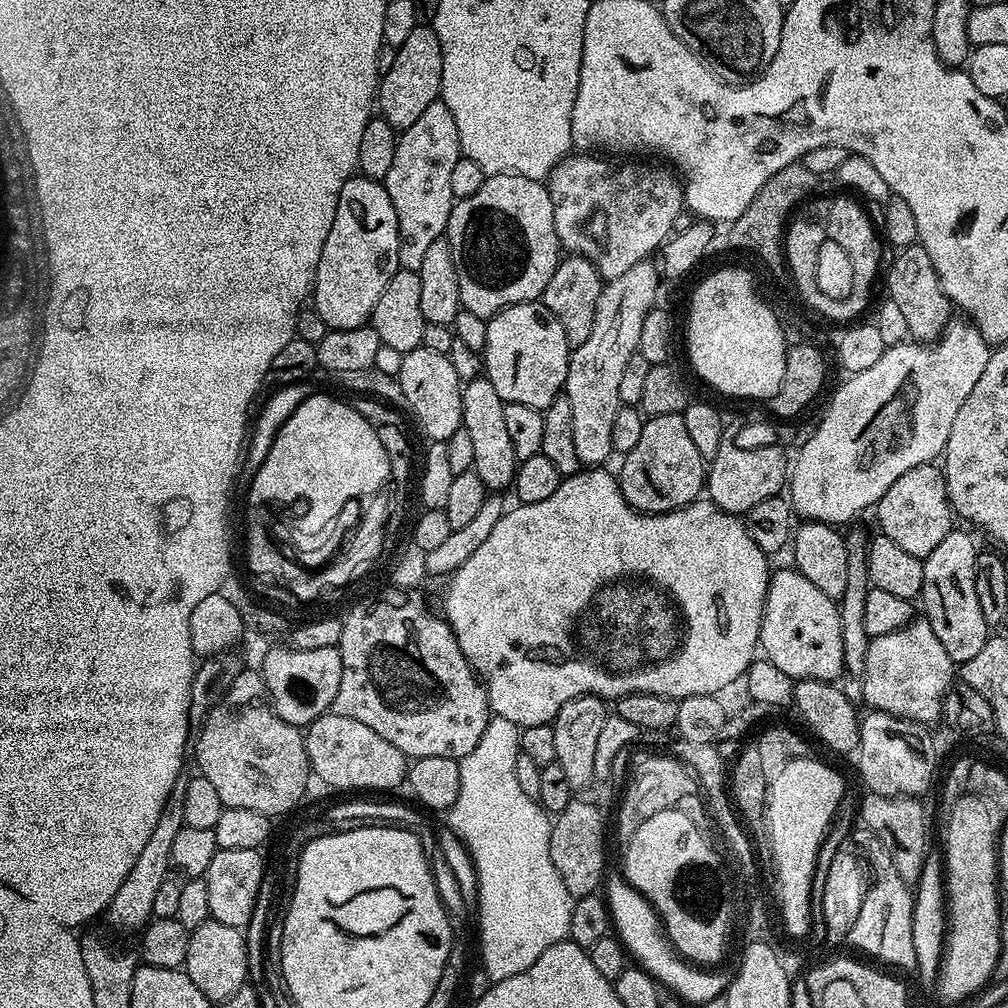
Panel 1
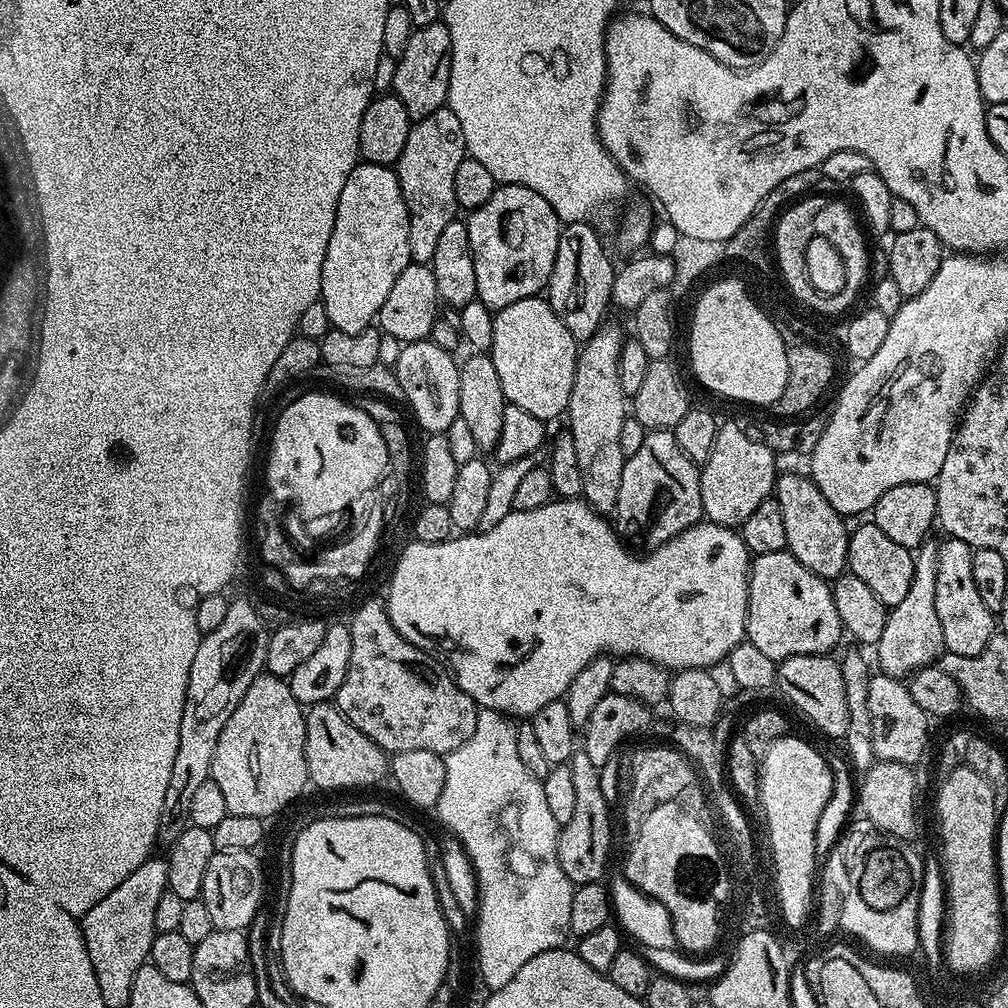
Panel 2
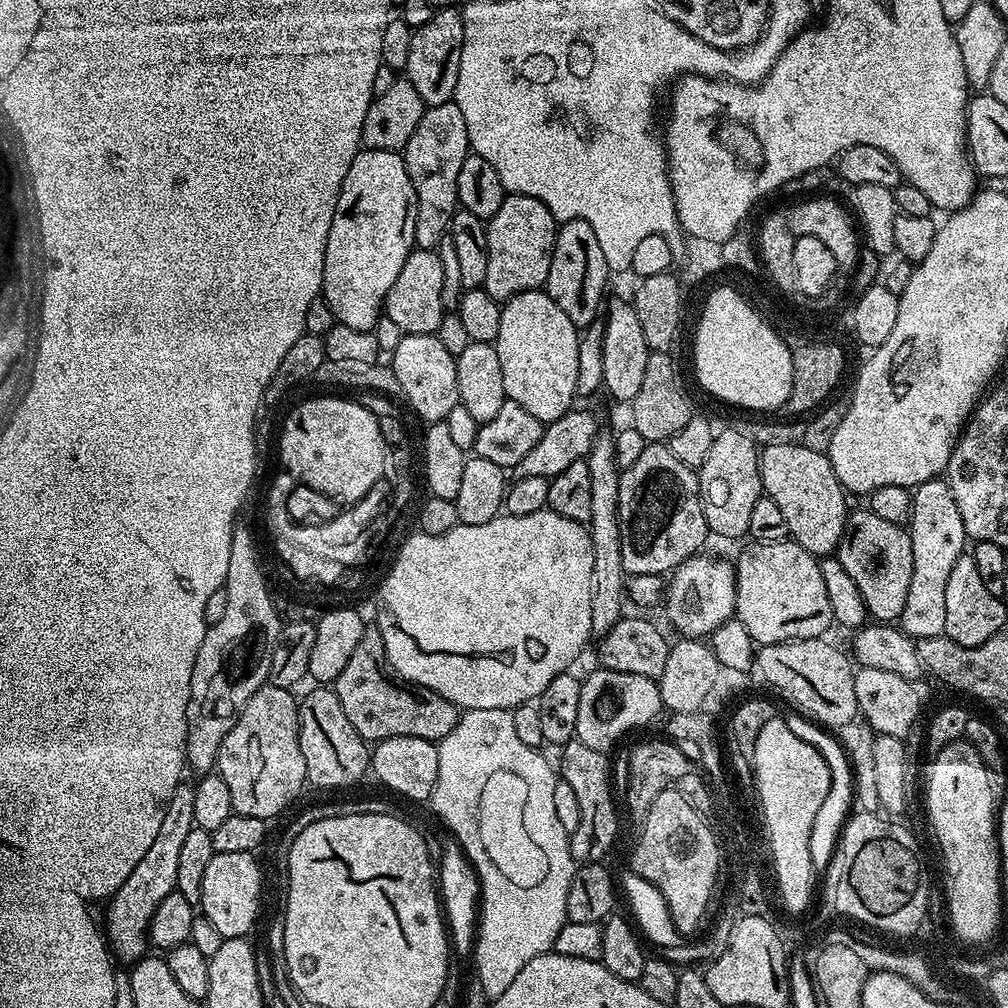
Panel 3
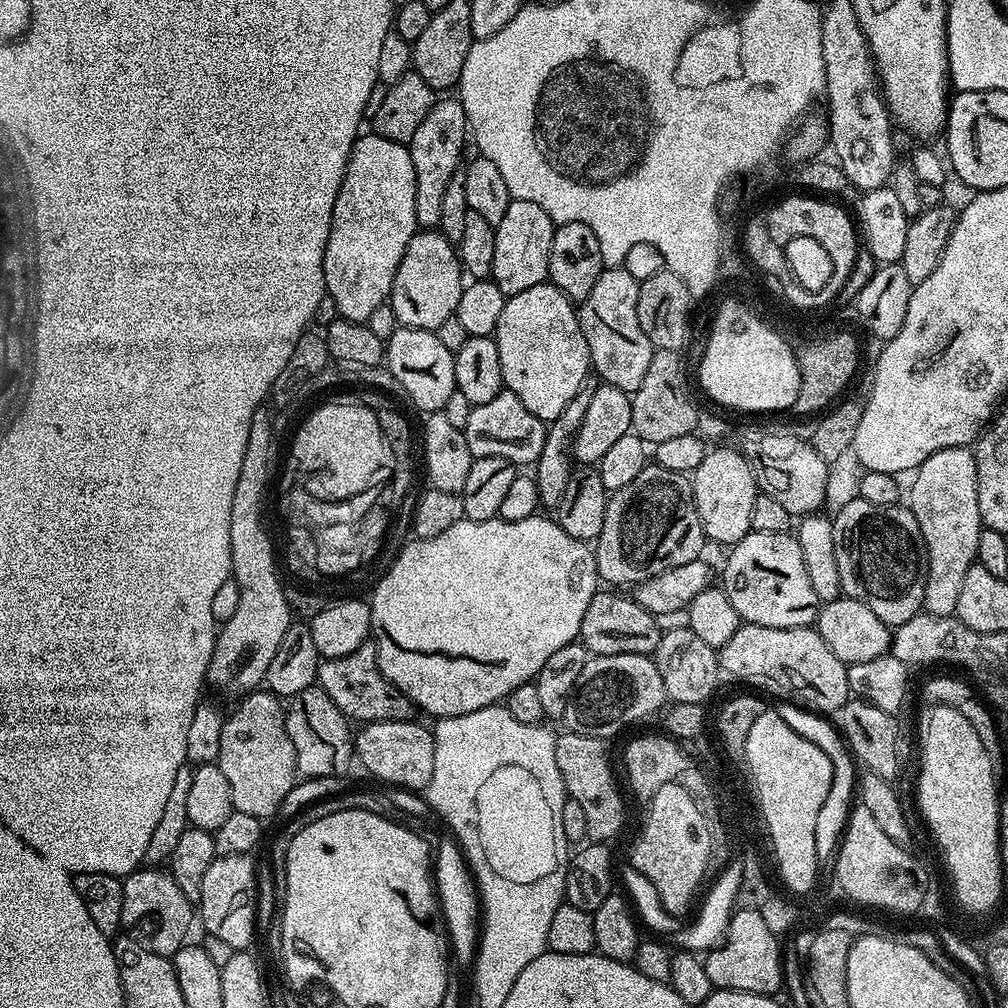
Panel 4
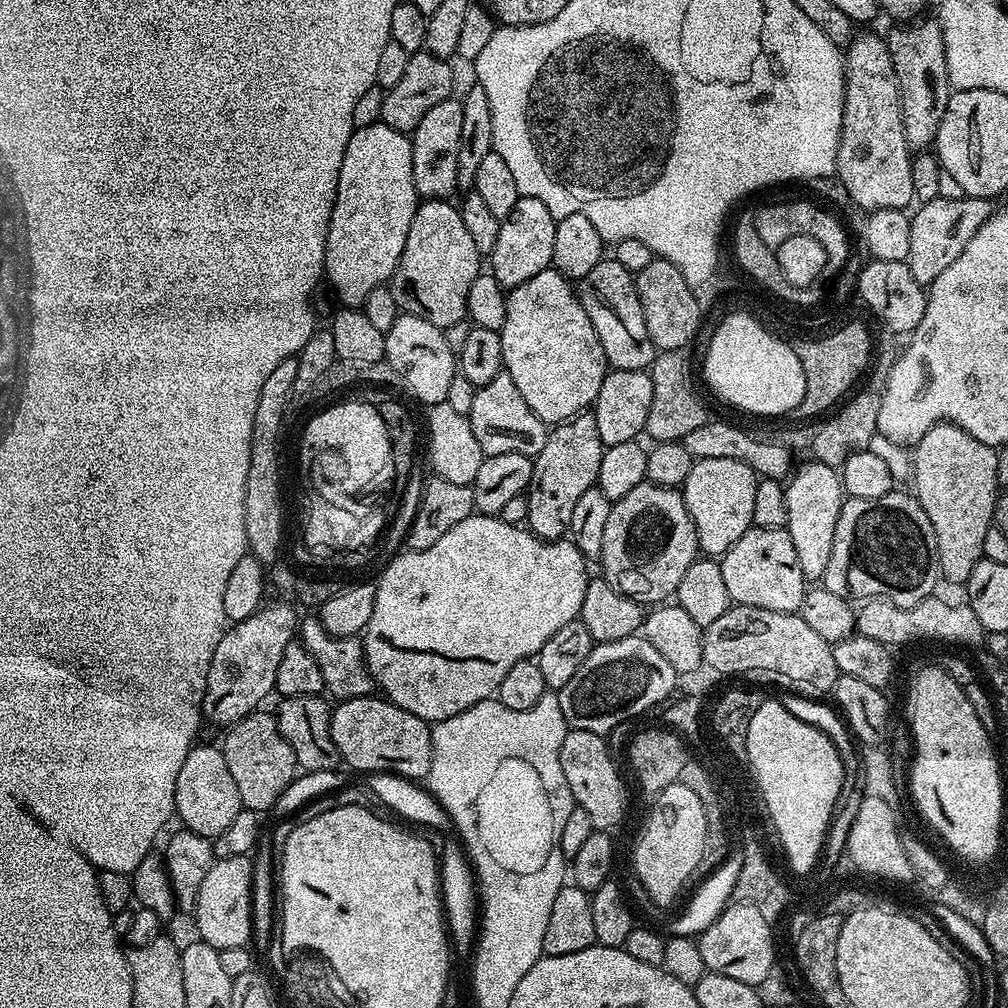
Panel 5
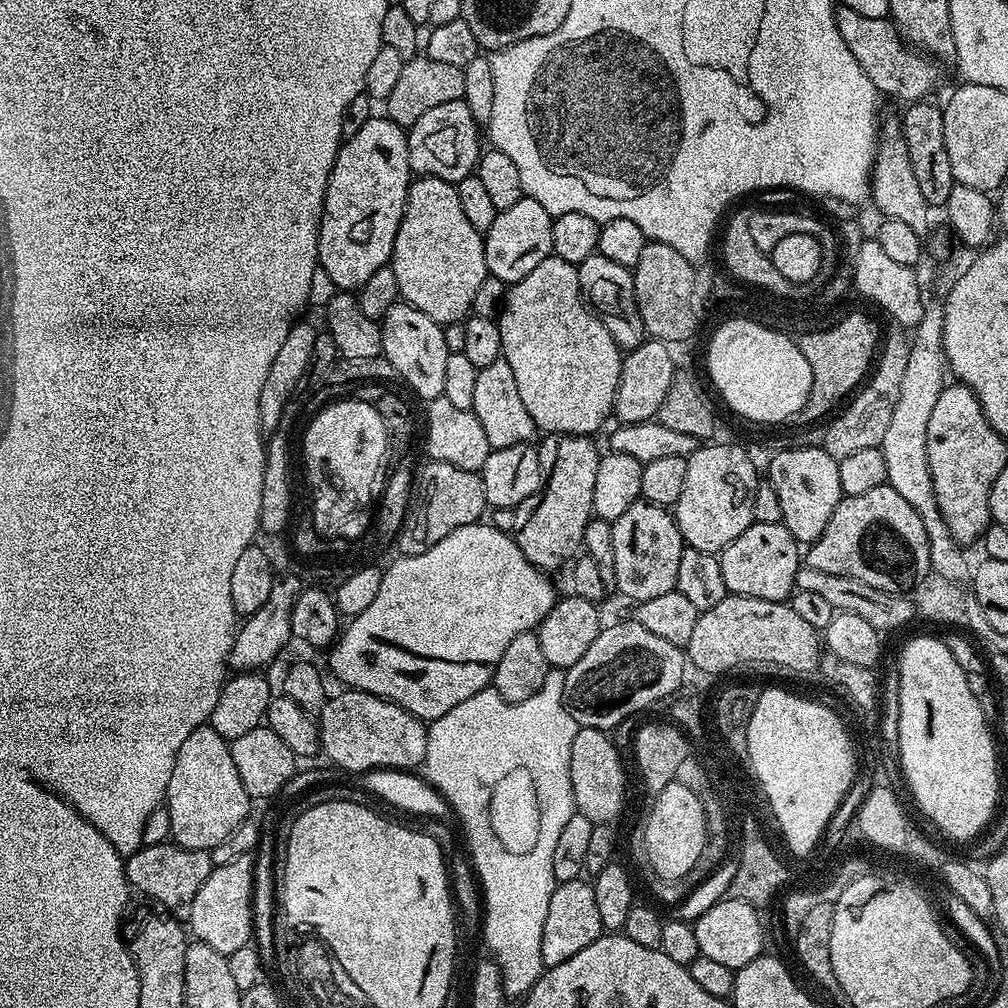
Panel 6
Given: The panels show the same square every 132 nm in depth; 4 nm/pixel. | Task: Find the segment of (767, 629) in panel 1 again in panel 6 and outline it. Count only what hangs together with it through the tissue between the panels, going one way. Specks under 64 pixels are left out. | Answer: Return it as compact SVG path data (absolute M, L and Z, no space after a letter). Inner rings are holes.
M784 523L753 524L719 553L722 577L734 596L787 601L796 588L796 571L802 566L802 548Z

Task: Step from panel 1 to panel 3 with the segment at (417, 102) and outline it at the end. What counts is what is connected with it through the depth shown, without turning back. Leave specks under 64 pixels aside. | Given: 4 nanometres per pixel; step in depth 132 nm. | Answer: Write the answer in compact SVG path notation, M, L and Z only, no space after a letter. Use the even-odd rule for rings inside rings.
M459 7L435 9L426 26L415 29L410 38L410 58L406 58L403 75L418 90L425 106L433 108L449 103L456 95L458 66L462 62L464 41L464 18Z

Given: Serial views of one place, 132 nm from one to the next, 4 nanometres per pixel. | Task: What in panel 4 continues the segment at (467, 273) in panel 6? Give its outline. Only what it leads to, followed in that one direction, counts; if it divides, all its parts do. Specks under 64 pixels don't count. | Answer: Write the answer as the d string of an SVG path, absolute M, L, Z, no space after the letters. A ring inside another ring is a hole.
M418 230L410 238L406 246L406 254L402 254L402 262L398 262L398 270L394 274L390 303L397 321L406 328L426 328L435 330L446 322L446 318L455 316L458 298L466 283L465 273L460 266L457 245L452 244L439 230Z

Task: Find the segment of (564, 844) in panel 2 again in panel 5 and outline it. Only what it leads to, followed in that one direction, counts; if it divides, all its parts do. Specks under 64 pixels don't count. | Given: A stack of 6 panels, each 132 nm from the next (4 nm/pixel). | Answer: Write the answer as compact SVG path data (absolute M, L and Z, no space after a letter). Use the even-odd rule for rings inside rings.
M571 729L566 738L562 738L560 761L562 774L570 786L570 794L575 807L590 814L593 829L612 830L612 827L624 816L628 808L628 792L624 789L624 780L620 777L620 768L608 749L607 739L590 730Z

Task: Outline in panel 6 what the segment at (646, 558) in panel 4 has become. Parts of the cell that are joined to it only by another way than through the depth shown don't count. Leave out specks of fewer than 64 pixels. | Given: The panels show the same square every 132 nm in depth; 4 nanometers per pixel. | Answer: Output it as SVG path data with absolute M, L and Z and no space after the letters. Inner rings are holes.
M638 499L622 518L612 521L614 534L615 591L631 602L659 598L677 587L679 563L685 550L684 539L676 525L676 517L669 509Z

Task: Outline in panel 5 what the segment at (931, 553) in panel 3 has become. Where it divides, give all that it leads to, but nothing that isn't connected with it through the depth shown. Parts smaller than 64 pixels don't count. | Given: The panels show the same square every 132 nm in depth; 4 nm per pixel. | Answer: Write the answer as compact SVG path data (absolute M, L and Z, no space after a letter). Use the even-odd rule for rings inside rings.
M935 424L914 445L911 483L916 483L916 501L926 510L938 546L940 574L945 581L963 585L970 578L970 570L982 559L982 541L986 530L994 527L996 497L1000 488L997 449L978 442L957 424Z

